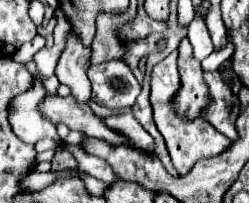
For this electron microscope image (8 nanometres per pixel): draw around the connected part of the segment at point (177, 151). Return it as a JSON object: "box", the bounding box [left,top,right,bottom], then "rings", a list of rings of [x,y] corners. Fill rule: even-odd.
{"box":[151,50,231,176],"rings":[[[175,50],[165,60],[155,64],[155,68],[151,72],[151,106],[153,106],[153,118],[157,124],[157,130],[163,134],[163,138],[167,142],[167,150],[173,160],[173,166],[177,168],[177,172],[181,176],[185,176],[197,160],[209,158],[213,154],[221,154],[221,150],[227,150],[227,146],[231,146],[231,140],[225,138],[221,132],[217,132],[203,118],[193,118],[193,120],[181,118],[177,114],[177,110],[173,108],[173,98],[179,88],[181,88],[181,80],[179,80],[179,72],[177,72],[177,50]]]}

